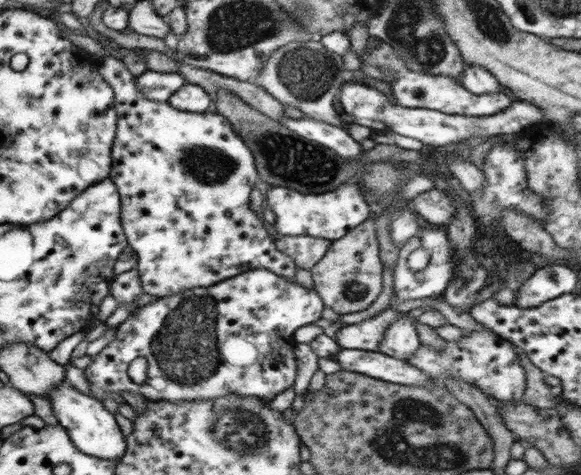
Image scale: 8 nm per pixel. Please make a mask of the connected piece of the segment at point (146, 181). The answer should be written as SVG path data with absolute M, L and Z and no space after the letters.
M97 57L99 72L104 76L106 82L114 90L116 104L116 140L111 150L112 157L112 172L109 174L109 179L117 186L118 194L121 200L121 224L127 243L135 250L137 256L137 269L140 274L140 286L146 294L152 294L154 297L167 297L178 294L180 291L188 290L194 287L209 287L219 283L222 280L231 279L233 276L252 270L253 268L266 268L286 278L286 280L296 281L296 264L287 254L280 252L277 248L274 239L268 234L268 229L265 227L266 222L261 215L256 214L250 209L250 192L257 185L260 185L259 174L256 170L256 161L252 156L252 150L232 129L232 125L228 119L219 114L204 114L195 112L186 112L178 110L168 101L158 102L150 100L140 91L138 91L135 77L127 70L125 64L112 57L106 58Z

